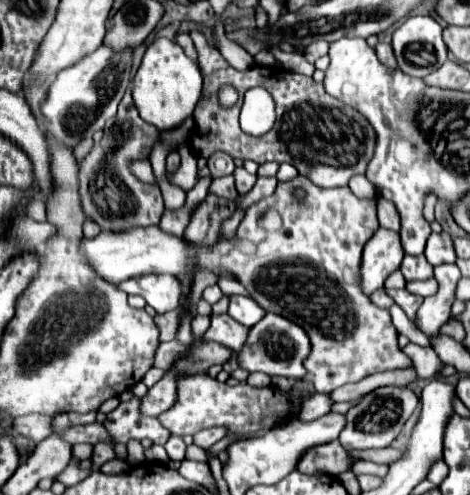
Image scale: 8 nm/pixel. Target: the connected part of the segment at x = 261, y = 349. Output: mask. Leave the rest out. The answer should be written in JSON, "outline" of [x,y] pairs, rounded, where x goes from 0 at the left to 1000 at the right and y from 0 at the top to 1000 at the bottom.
{"outline":[[[566,632],[562,644],[553,644],[553,653],[536,661],[532,685],[523,689],[523,701],[536,701],[536,713],[511,713],[506,733],[515,745],[557,749],[574,762],[596,758],[613,766],[647,766],[647,725],[660,717],[660,701],[651,697],[651,689],[660,689],[655,673],[638,657],[604,644],[600,636]]]}

